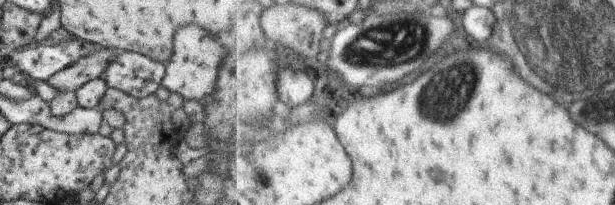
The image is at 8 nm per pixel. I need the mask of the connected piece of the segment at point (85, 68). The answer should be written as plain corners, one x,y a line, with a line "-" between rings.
97,47
92,55
80,57
70,67
54,73
47,80
47,83
56,89
57,94
68,91
75,92
88,81
99,78
100,73
104,71
104,67
108,67
108,63
114,59
115,53
116,51

